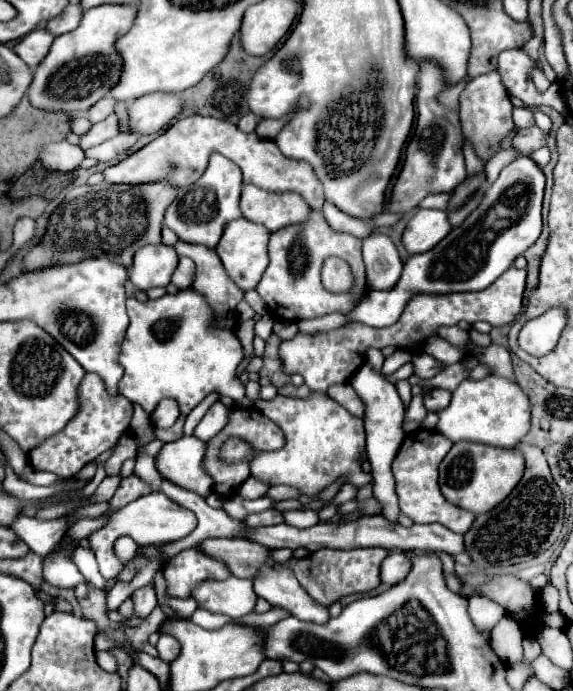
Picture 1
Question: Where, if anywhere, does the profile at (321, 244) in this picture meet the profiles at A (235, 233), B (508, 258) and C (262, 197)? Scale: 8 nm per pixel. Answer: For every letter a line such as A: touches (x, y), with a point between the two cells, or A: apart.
A: touches (267, 263)
B: touches (326, 314)
C: touches (293, 225)

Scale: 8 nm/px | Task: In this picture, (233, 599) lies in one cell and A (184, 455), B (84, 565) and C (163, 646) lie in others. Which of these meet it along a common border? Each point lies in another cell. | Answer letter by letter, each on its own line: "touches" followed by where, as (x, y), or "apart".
A: apart
B: apart
C: apart

